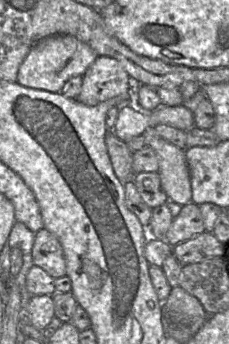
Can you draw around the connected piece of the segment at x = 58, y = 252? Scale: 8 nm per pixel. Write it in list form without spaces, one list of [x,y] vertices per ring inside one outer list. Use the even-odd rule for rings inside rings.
[[[44,228],[35,233],[32,260],[54,279],[66,276],[62,246],[56,236]]]

